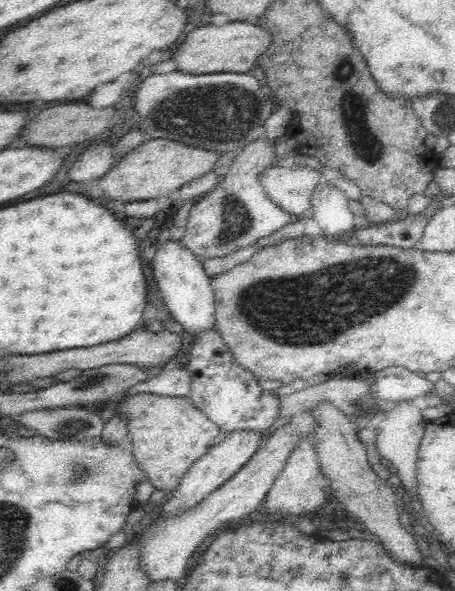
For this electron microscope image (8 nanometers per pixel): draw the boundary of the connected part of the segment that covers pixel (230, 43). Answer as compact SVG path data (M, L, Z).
M229 21L224 27L216 27L210 23L188 33L186 41L176 49L174 63L184 73L246 73L257 67L257 59L272 43L272 34L260 27L258 23L246 21Z

